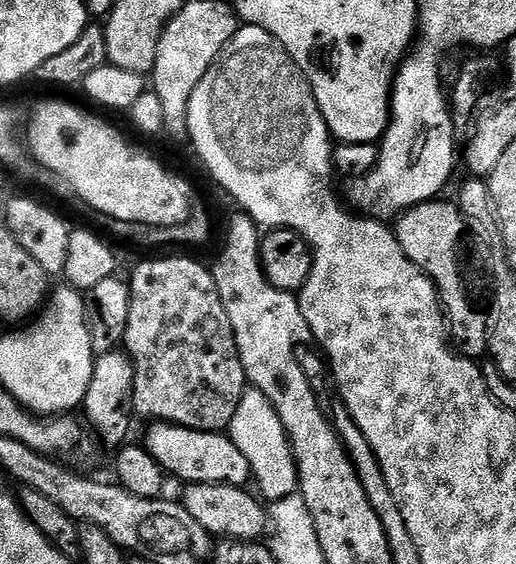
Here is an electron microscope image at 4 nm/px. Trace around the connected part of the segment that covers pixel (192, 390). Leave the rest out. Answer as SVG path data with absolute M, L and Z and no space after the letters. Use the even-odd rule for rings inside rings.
M168 256L165 260L144 260L130 275L130 322L126 326L123 347L134 362L136 377L134 378L134 394L132 395L132 407L135 415L149 416L152 422L177 424L193 428L199 432L224 432L231 425L234 414L238 410L238 402L242 402L246 381L244 379L244 367L242 358L238 354L238 346L234 342L234 330L230 326L230 318L226 318L226 306L218 294L218 286L214 282L211 271L203 268L196 260L187 260L184 256Z

